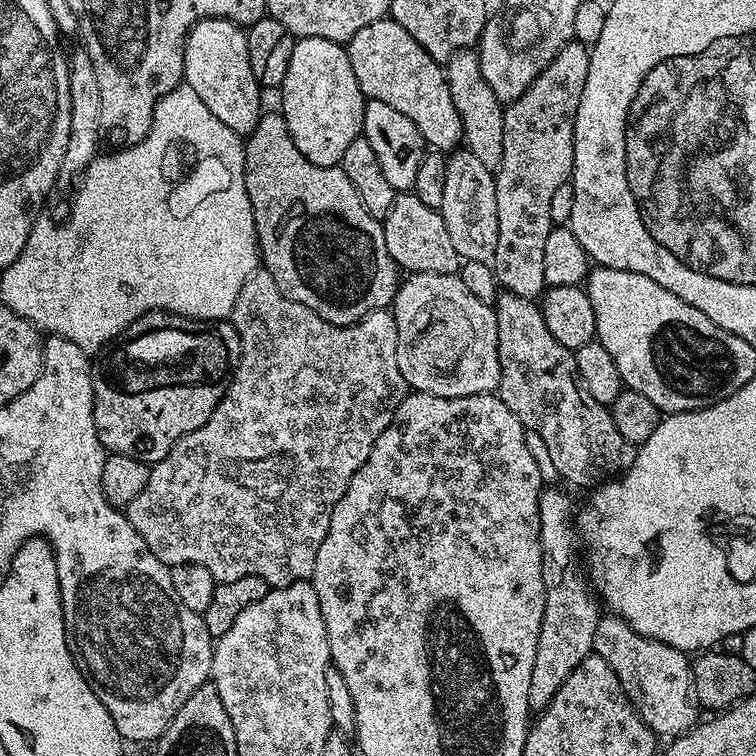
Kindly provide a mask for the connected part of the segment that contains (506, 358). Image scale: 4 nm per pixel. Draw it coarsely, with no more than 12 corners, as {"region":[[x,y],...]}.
{"region":[[501,291],[499,398],[588,490],[637,445],[541,305]]}

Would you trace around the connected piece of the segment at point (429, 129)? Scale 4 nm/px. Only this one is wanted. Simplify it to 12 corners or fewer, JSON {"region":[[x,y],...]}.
{"region":[[396,20],[346,47],[364,97],[418,126],[429,149],[461,147],[441,61]]}

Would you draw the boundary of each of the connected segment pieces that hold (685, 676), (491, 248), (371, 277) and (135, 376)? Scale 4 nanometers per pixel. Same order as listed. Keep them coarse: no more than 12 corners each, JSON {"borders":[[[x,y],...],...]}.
{"borders":[[[601,615],[592,651],[657,737],[696,727],[689,653]],[[448,156],[439,210],[464,260],[498,246],[493,169]],[[279,111],[244,140],[262,266],[328,323],[387,309],[383,223]],[[148,312],[92,370],[96,433],[151,466],[214,414],[228,320]]]}

